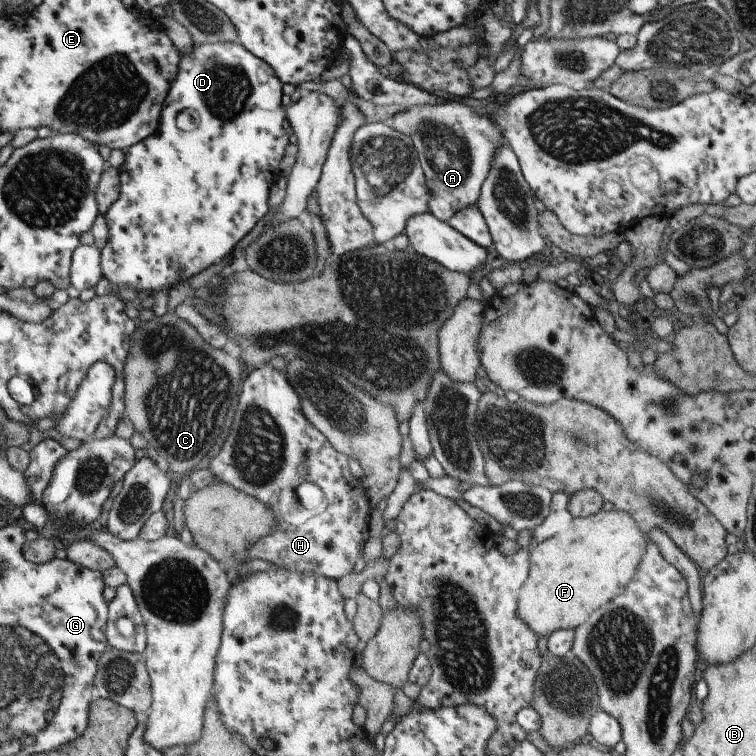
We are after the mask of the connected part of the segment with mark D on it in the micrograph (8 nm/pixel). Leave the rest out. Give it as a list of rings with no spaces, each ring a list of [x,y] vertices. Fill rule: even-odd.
[[[220,40],[218,43],[202,44],[193,42],[193,49],[189,53],[181,54],[176,79],[167,92],[158,128],[149,137],[140,140],[139,143],[133,144],[126,150],[124,164],[121,164],[119,168],[121,189],[118,200],[104,214],[108,227],[108,238],[106,245],[101,250],[101,271],[103,276],[113,284],[115,290],[118,284],[133,285],[138,292],[149,290],[152,294],[166,290],[166,288],[170,290],[177,283],[192,278],[195,274],[206,270],[208,266],[230,256],[234,246],[266,216],[269,209],[268,192],[270,192],[270,186],[282,175],[280,163],[285,148],[290,144],[288,137],[291,131],[287,109],[282,105],[282,85],[283,82],[276,76],[273,68],[248,52],[238,41]],[[184,110],[198,112],[198,126],[194,130],[184,131],[176,126],[176,116]]]

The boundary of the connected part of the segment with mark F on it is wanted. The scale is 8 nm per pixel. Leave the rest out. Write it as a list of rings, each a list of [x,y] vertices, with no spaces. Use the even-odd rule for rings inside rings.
[[[602,509],[592,516],[574,517],[567,529],[556,533],[554,536],[551,536],[542,542],[539,542],[538,545],[530,552],[529,575],[525,580],[521,588],[521,593],[518,597],[517,615],[521,618],[523,623],[526,623],[529,626],[529,629],[532,630],[532,632],[537,634],[538,638],[542,636],[550,636],[552,632],[560,629],[575,629],[576,627],[579,627],[584,620],[588,620],[588,616],[596,612],[602,604],[610,602],[612,598],[620,596],[620,592],[624,592],[624,588],[626,588],[626,586],[628,586],[628,582],[632,580],[637,566],[641,563],[642,557],[647,551],[648,543],[648,534],[645,534],[645,532],[639,527],[639,524],[636,522],[636,519],[633,519],[632,515],[625,513],[624,511],[619,511],[618,509],[604,511]]]

